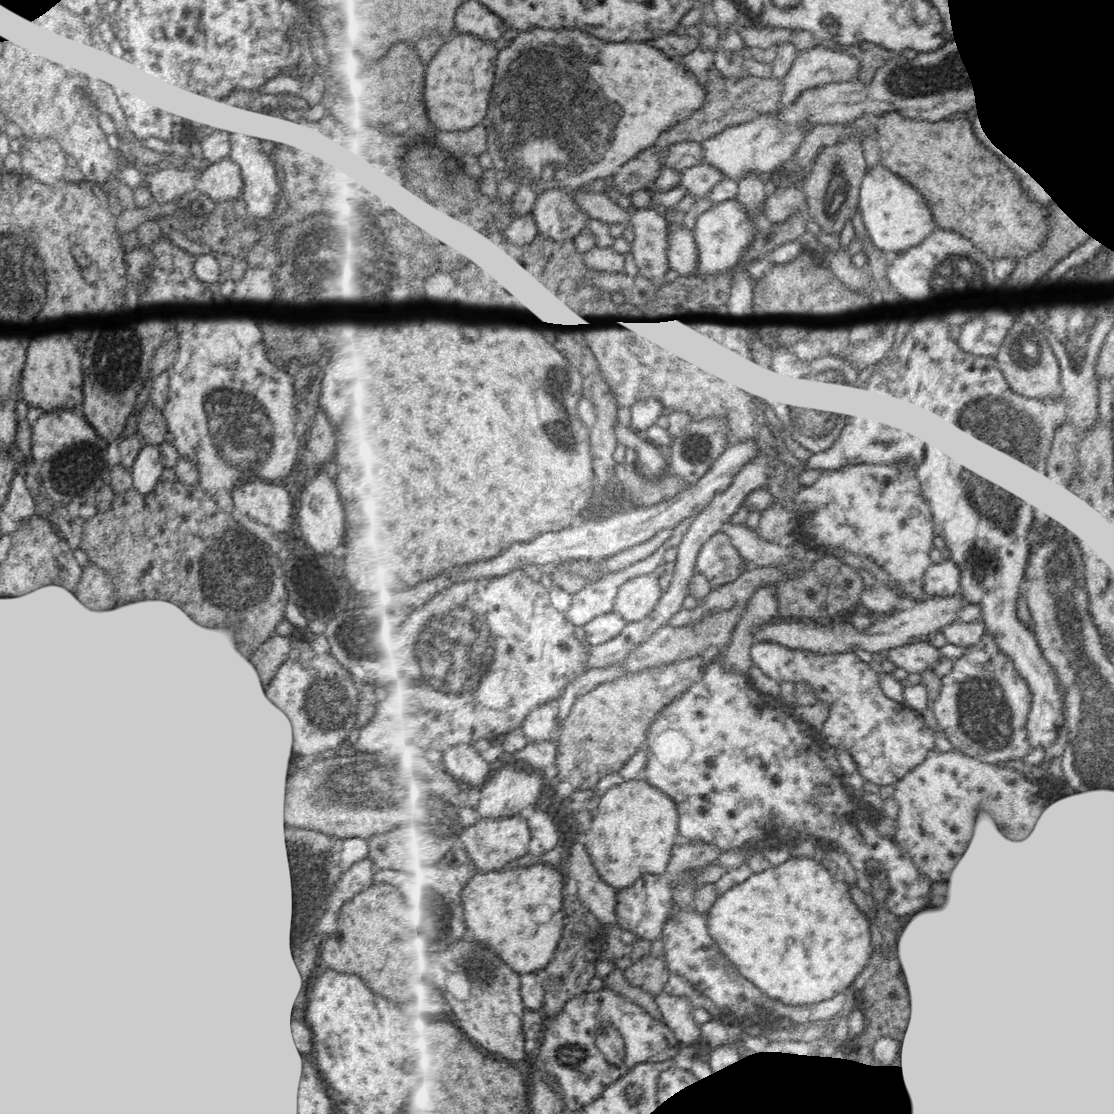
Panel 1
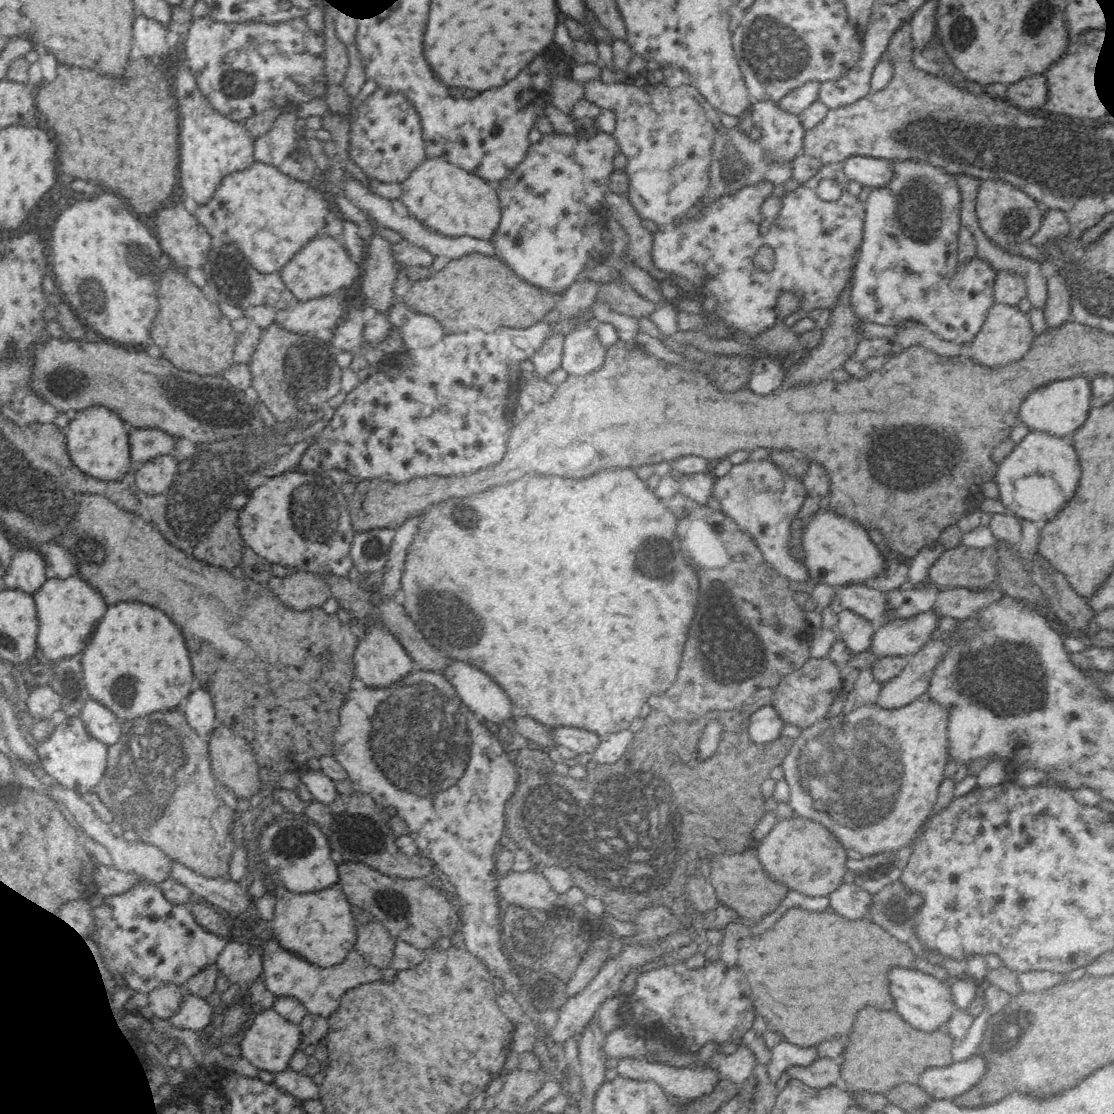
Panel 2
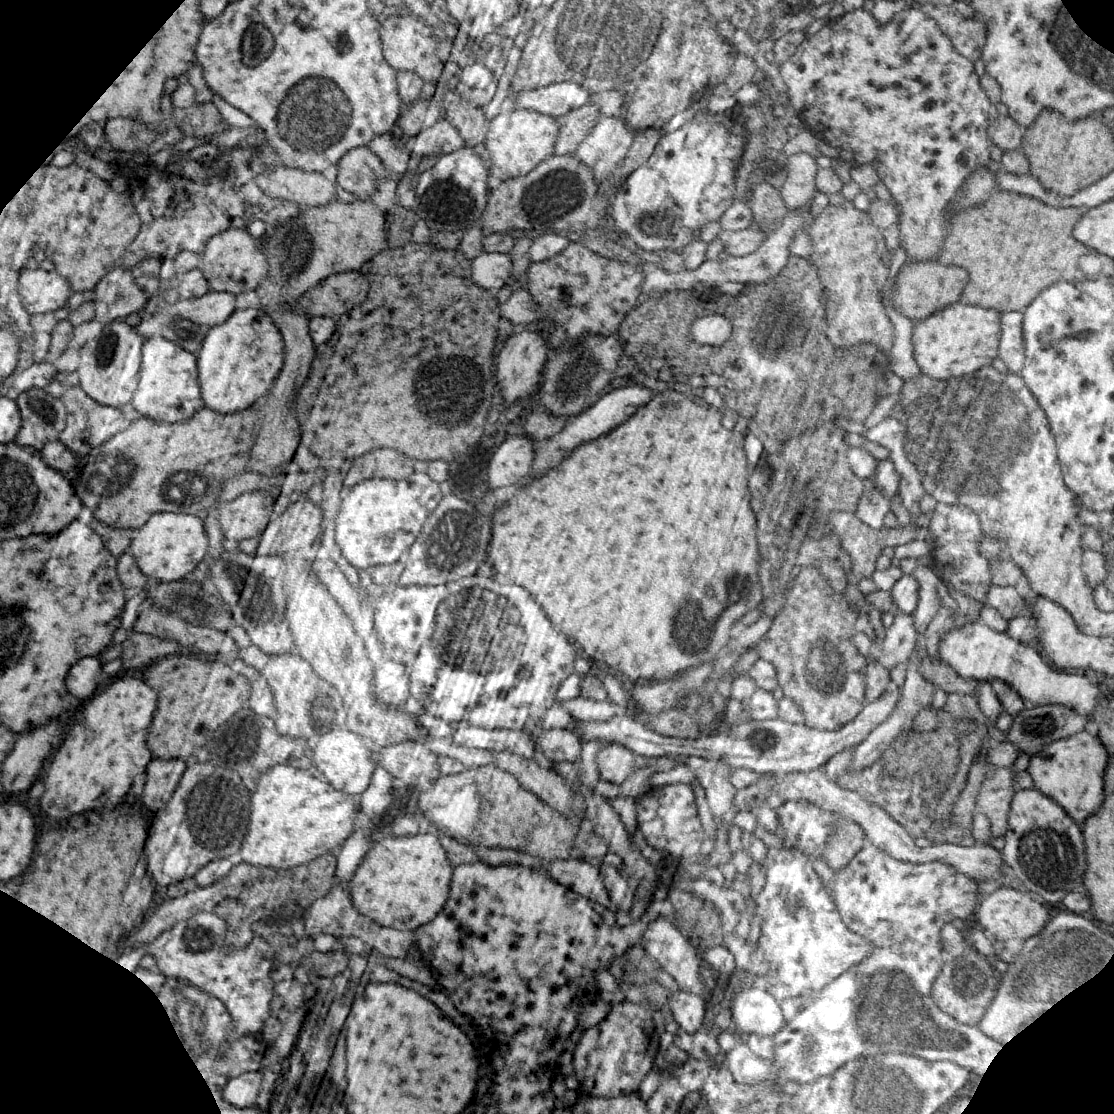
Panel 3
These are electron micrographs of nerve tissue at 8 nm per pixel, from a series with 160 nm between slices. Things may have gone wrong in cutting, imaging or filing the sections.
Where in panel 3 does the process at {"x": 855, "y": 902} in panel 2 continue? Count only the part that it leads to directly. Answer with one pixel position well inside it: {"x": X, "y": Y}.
{"x": 1010, "y": 353}

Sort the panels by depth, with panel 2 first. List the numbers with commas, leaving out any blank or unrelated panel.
2, 1, 3

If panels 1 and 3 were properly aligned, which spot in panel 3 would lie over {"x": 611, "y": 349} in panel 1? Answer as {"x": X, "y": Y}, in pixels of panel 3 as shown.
{"x": 796, "y": 620}

